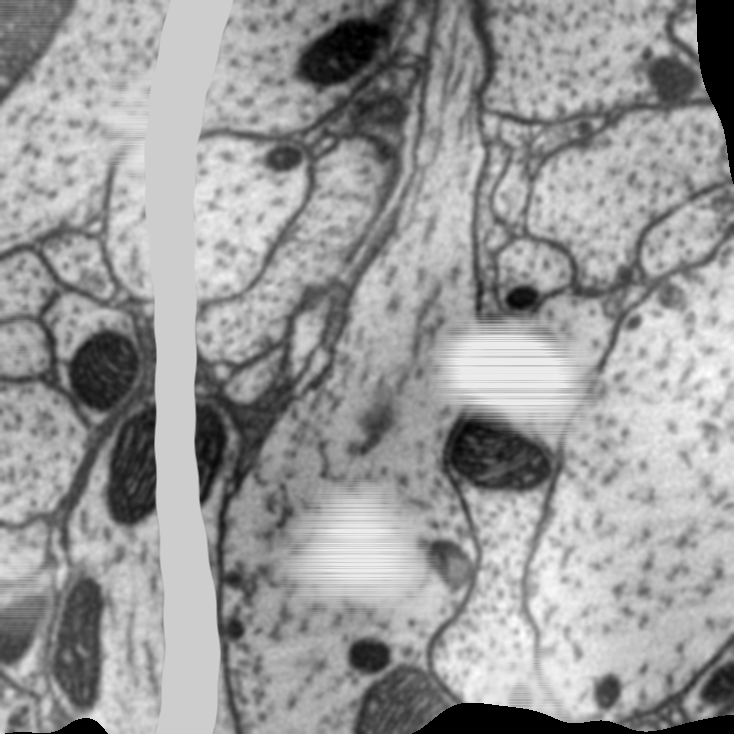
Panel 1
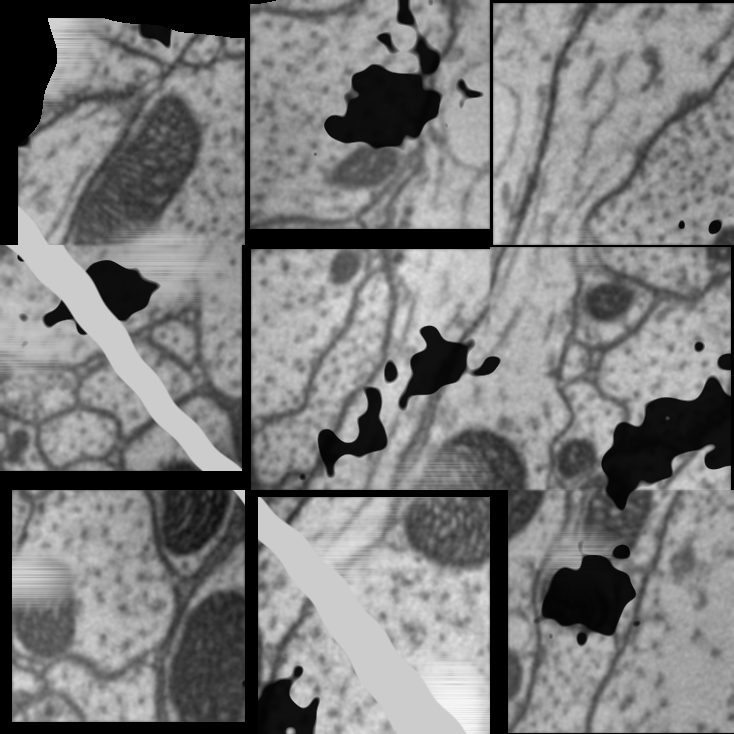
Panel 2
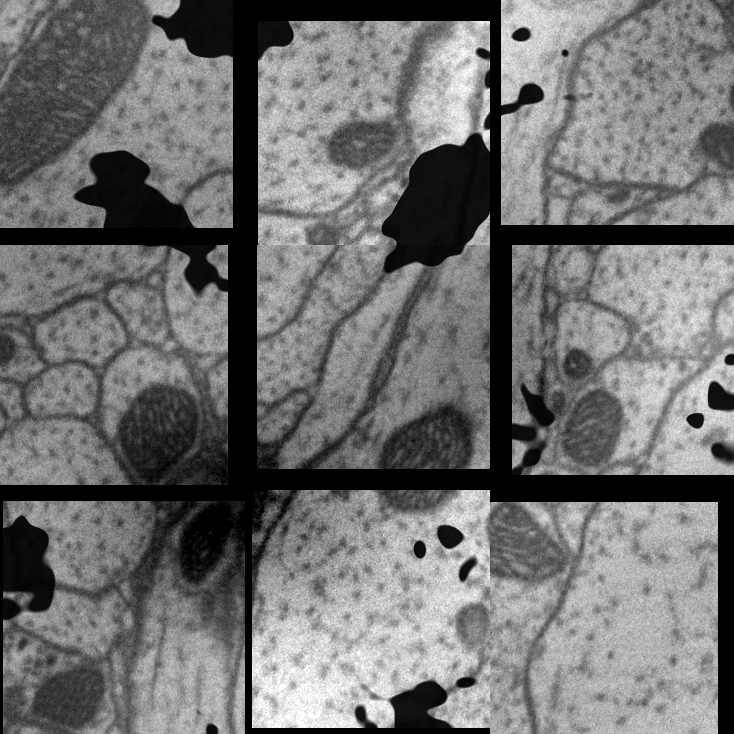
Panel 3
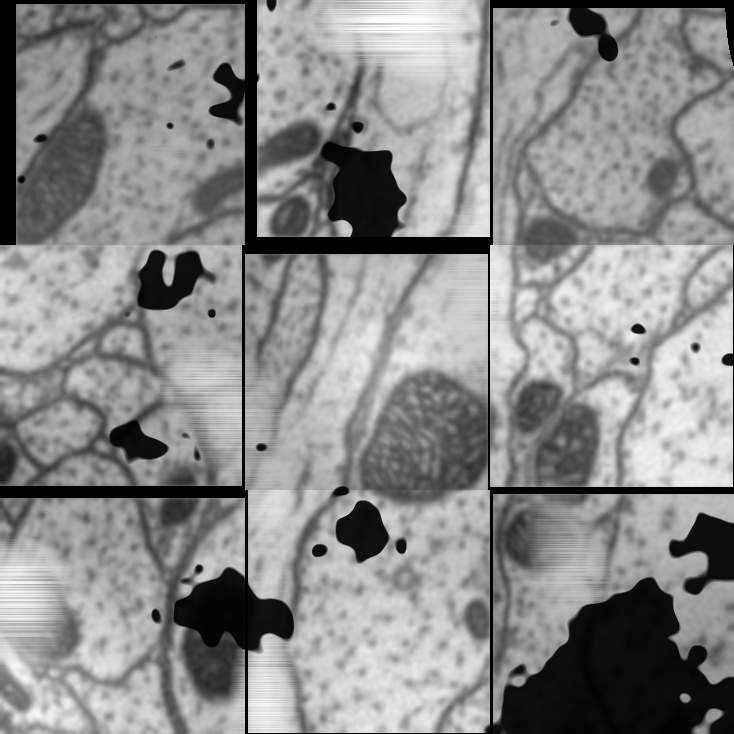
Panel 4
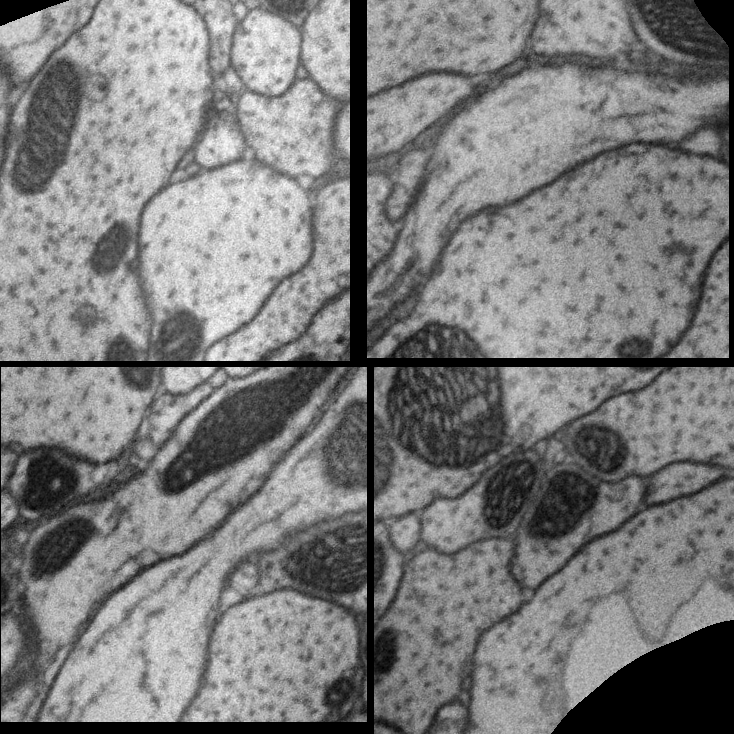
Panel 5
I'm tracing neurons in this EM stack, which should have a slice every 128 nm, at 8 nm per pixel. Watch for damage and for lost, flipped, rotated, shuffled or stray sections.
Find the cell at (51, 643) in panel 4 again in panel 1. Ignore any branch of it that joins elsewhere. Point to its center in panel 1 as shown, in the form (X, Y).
(18, 448)

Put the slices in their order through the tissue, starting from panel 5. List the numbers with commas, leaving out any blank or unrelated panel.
5, 4, 2, 3, 1

